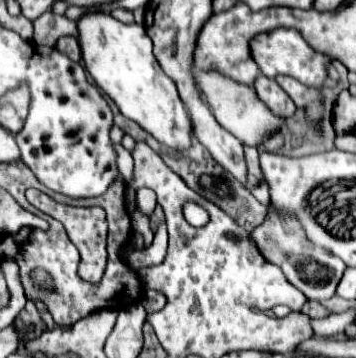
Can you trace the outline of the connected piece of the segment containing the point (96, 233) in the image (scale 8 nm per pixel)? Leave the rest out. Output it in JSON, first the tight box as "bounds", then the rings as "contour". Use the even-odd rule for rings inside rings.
{"bounds":[26,189,108,285],"contour":[[[28,189],[26,191],[26,199],[36,207],[40,209],[42,213],[58,219],[66,231],[68,231],[68,237],[74,245],[80,245],[80,267],[78,267],[78,275],[92,283],[92,285],[98,285],[104,271],[106,271],[106,261],[108,261],[108,253],[106,253],[106,213],[102,207],[70,207],[70,205],[62,205],[62,203],[56,203],[54,199],[50,199],[46,193],[38,191],[38,189]]]}

